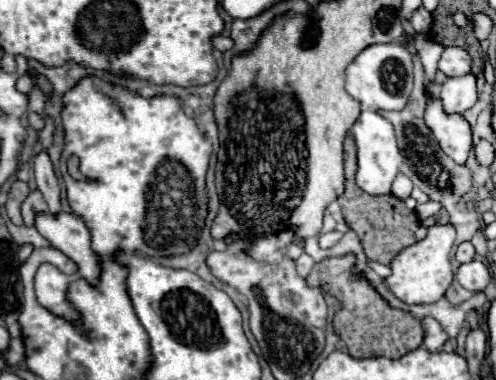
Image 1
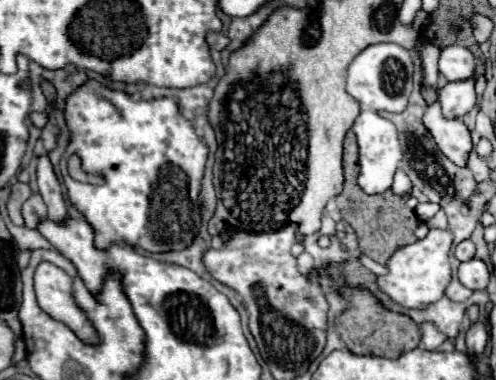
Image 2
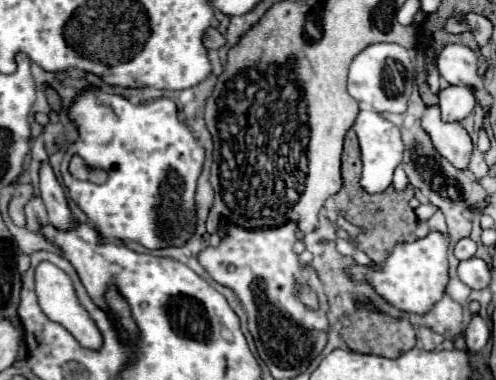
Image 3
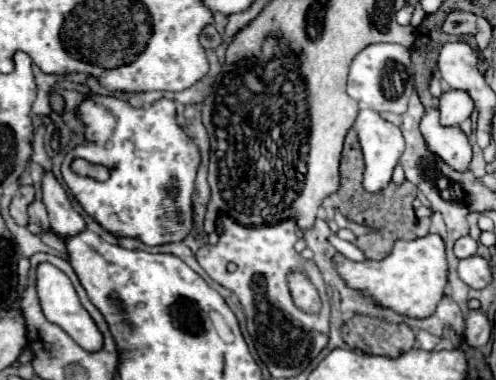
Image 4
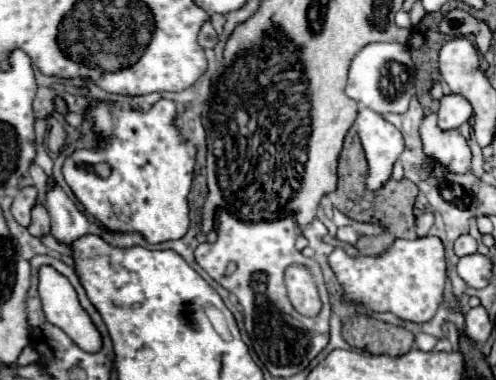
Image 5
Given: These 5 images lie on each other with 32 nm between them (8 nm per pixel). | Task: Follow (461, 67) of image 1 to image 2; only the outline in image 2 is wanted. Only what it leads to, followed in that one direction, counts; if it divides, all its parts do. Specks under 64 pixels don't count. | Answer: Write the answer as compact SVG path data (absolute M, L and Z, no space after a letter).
M446 46L440 54L438 60L438 70L448 82L456 80L476 80L474 78L474 68L476 68L476 58L474 54L464 48L464 46Z

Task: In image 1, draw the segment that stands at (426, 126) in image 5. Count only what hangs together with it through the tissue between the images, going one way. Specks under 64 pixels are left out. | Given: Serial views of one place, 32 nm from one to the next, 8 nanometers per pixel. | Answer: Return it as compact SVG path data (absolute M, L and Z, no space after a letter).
M434 100L426 108L424 122L432 130L444 154L448 154L456 164L464 164L472 150L472 130L464 116L444 116L440 100Z

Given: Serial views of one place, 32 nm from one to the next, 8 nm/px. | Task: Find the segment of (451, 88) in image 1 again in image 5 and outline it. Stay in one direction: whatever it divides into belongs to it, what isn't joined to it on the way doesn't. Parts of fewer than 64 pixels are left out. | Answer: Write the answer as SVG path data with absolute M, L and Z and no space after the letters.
M448 94L440 100L438 110L438 126L440 130L458 130L472 116L472 106L468 100L456 94Z

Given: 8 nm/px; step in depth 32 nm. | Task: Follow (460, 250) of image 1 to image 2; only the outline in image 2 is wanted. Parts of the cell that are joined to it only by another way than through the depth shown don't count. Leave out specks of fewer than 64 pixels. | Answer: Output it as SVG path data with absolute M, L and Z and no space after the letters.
M462 240L458 242L456 250L454 250L454 256L460 260L460 262L466 262L470 258L474 258L474 252L476 252L476 246L472 244L472 240Z

